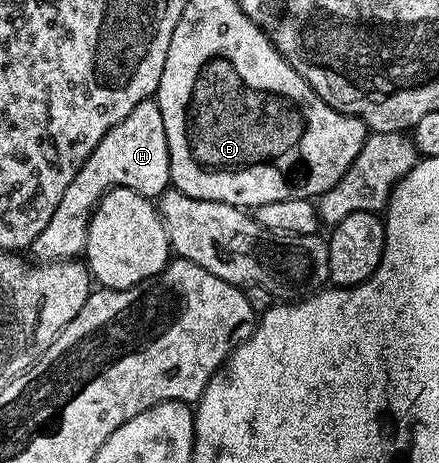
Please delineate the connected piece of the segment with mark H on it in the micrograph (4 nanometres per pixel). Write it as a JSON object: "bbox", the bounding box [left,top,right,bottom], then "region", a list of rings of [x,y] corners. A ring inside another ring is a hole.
{"bbox":[29,99,171,261],"region":[[[154,99],[143,100],[117,126],[113,126],[97,142],[93,154],[81,166],[81,170],[69,182],[49,226],[37,234],[29,252],[36,261],[74,260],[84,255],[87,246],[87,227],[99,199],[111,188],[131,188],[144,194],[162,194],[171,184],[169,146],[165,138],[165,122],[161,122],[161,110]]]}

